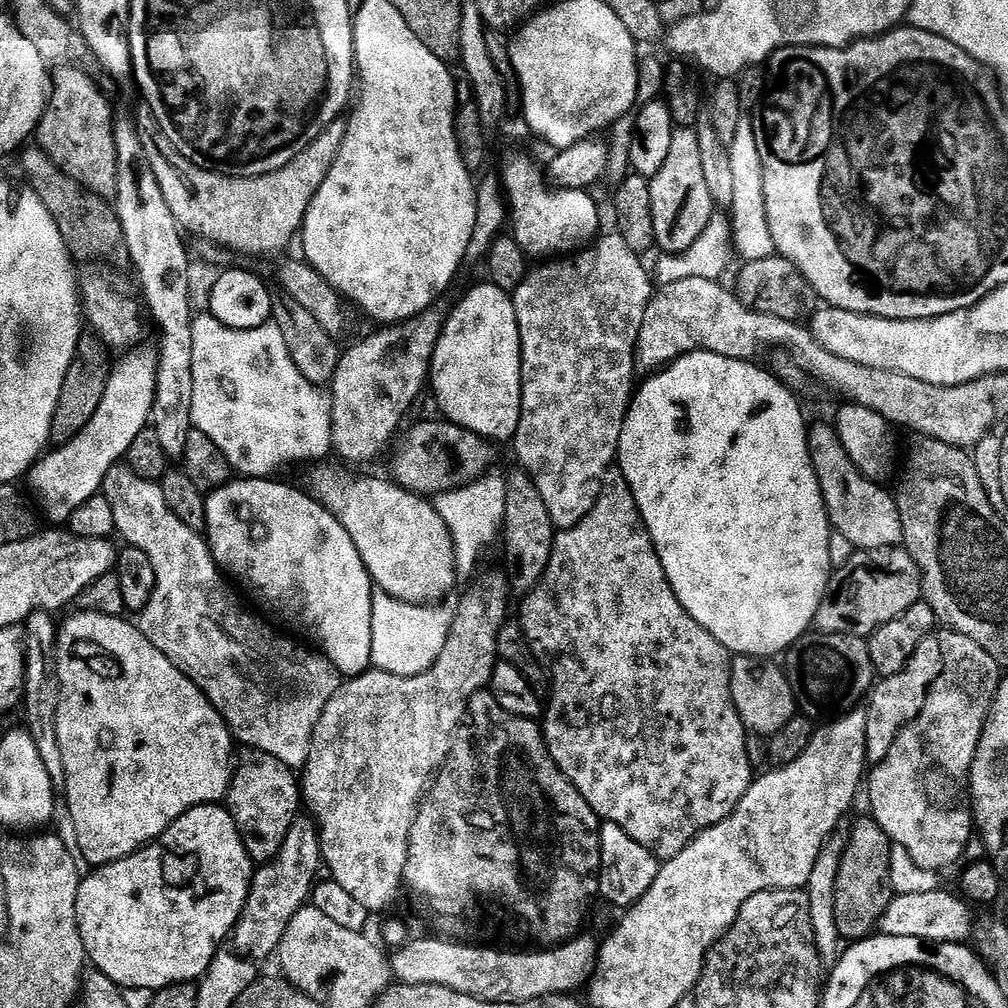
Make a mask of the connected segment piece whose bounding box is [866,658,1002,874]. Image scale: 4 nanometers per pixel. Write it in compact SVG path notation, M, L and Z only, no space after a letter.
M994 658L988 660L988 688L980 690L980 696L978 696L978 690L974 690L972 694L972 710L958 710L956 702L958 698L950 698L944 690L932 690L929 692L926 702L922 706L922 710L918 714L918 718L914 722L910 722L904 729L898 734L898 738L894 738L894 746L890 746L890 754L886 754L886 758L881 764L875 765L867 773L866 776L866 792L868 788L868 804L872 807L870 816L876 820L878 826L887 834L892 844L902 846L910 854L910 858L914 858L914 862L918 862L918 866L922 866L926 870L935 872L937 874L943 873L943 868L952 868L960 859L964 856L964 851L968 848L968 839L973 839L974 836L974 821L972 819L972 798L970 795L970 789L968 787L968 775L972 769L972 763L974 762L974 754L978 750L978 742L982 738L982 730L984 724L988 721L988 712L992 708L992 699L996 697L996 688L1000 685L1002 679L1002 669L1000 665L994 662Z

